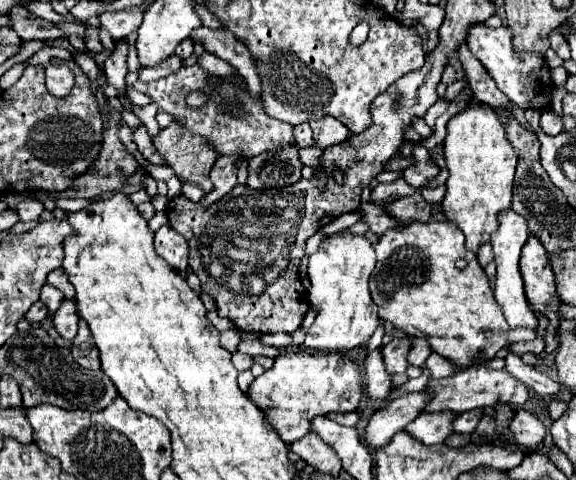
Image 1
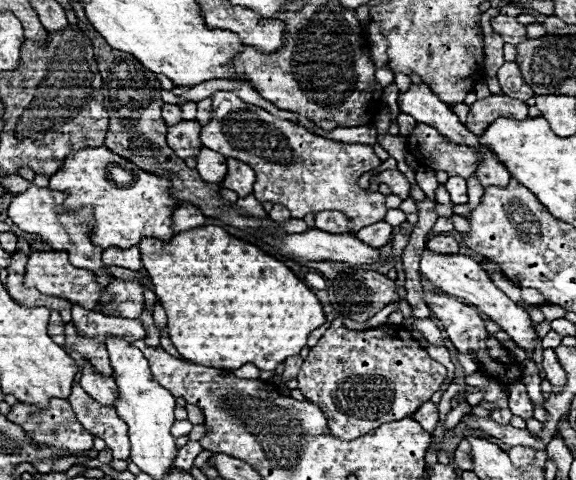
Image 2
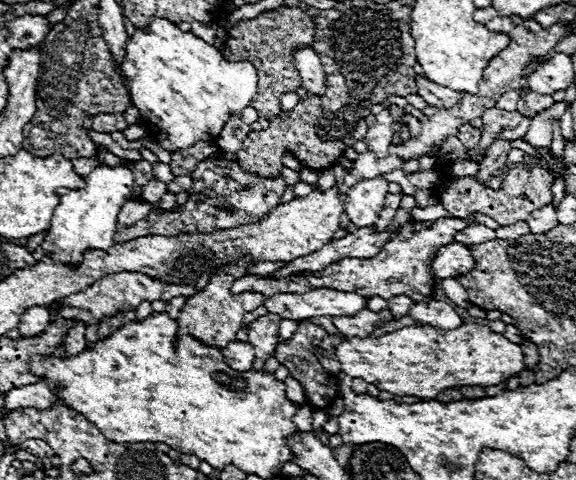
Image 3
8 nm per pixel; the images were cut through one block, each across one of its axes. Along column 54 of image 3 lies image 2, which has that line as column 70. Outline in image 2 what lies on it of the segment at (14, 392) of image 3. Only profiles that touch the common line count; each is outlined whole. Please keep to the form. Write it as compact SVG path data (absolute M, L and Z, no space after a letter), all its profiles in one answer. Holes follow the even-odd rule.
M80 384L72 388L72 394L68 398L72 404L72 410L78 416L78 422L90 430L94 436L102 438L114 454L114 460L128 460L128 434L126 434L126 424L118 418L116 408L108 408L100 404L98 400L92 400Z

